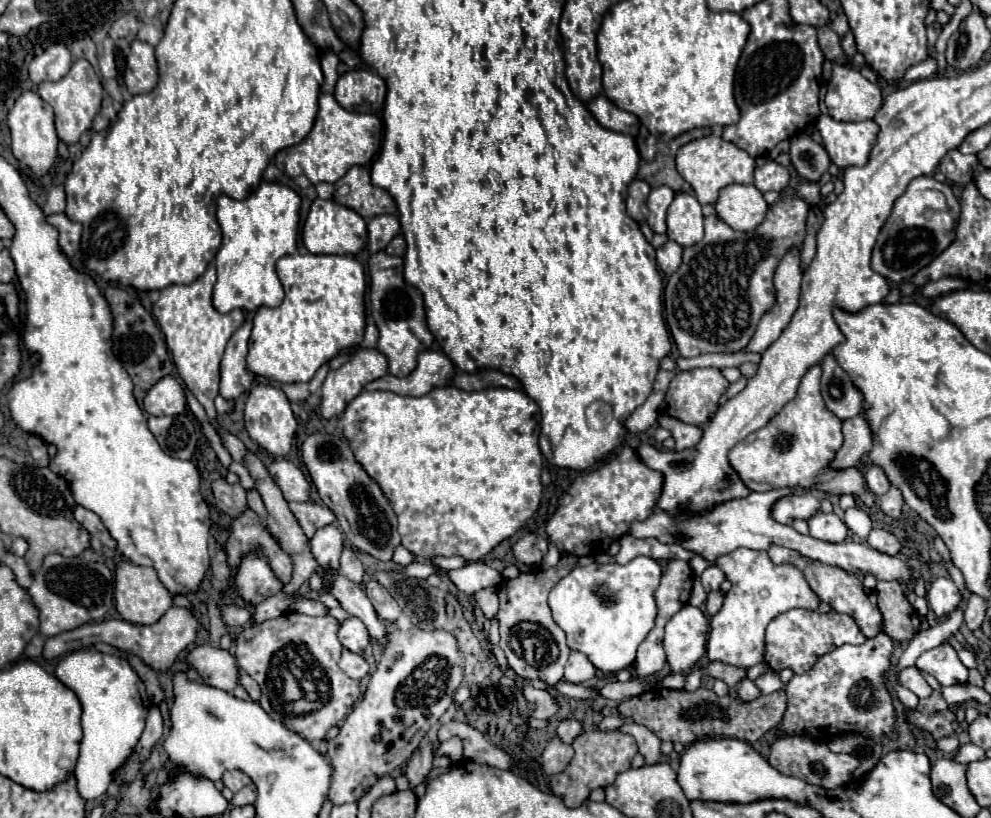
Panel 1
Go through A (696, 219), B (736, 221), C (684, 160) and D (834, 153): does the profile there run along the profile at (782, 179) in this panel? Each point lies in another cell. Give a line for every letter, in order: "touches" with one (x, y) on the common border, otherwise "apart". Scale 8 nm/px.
A: apart
B: touches (756, 188)
C: touches (752, 175)
D: apart

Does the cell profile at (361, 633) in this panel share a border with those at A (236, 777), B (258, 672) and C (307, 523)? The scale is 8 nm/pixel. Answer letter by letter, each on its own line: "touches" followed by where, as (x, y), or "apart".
A: apart
B: touches (338, 638)
C: apart

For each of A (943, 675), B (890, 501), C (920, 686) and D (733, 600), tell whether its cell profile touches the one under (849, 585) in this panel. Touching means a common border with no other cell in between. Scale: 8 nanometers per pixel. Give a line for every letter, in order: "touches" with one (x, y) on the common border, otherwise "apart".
A: apart
B: apart
C: apart
D: touches (799, 570)

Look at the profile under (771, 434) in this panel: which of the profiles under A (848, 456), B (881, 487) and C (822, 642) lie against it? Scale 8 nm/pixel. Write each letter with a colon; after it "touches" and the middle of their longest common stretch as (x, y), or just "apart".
A: touches (836, 450)
B: touches (867, 487)
C: apart

